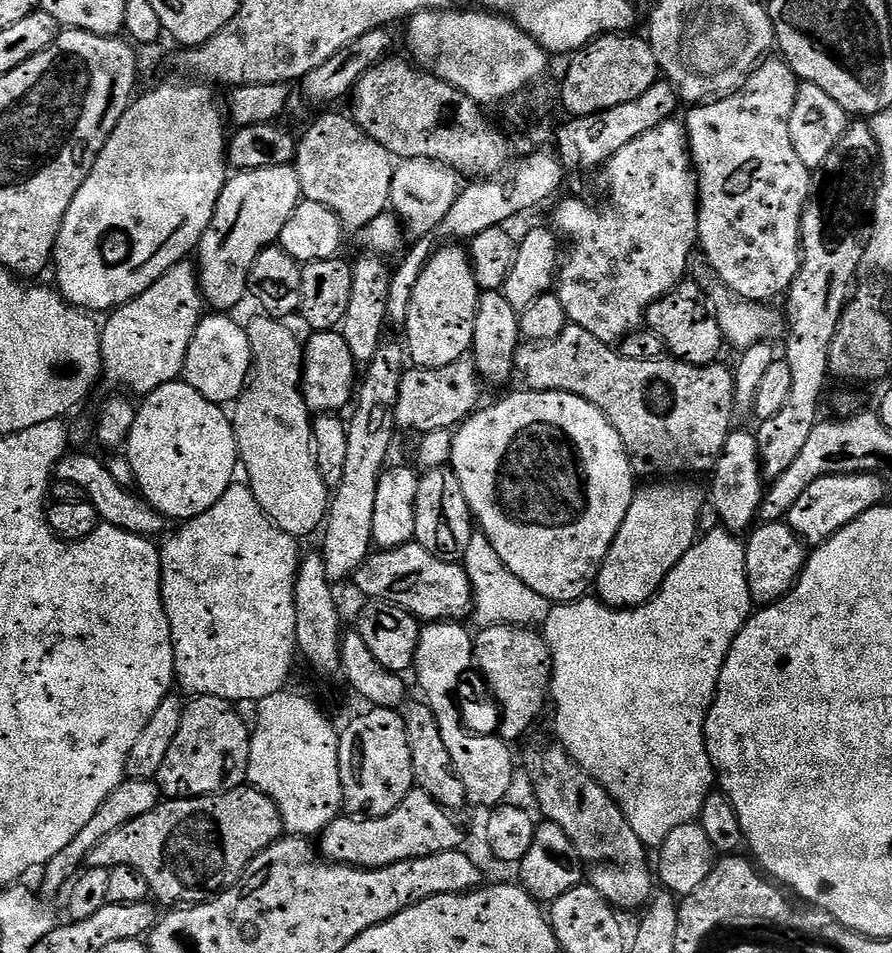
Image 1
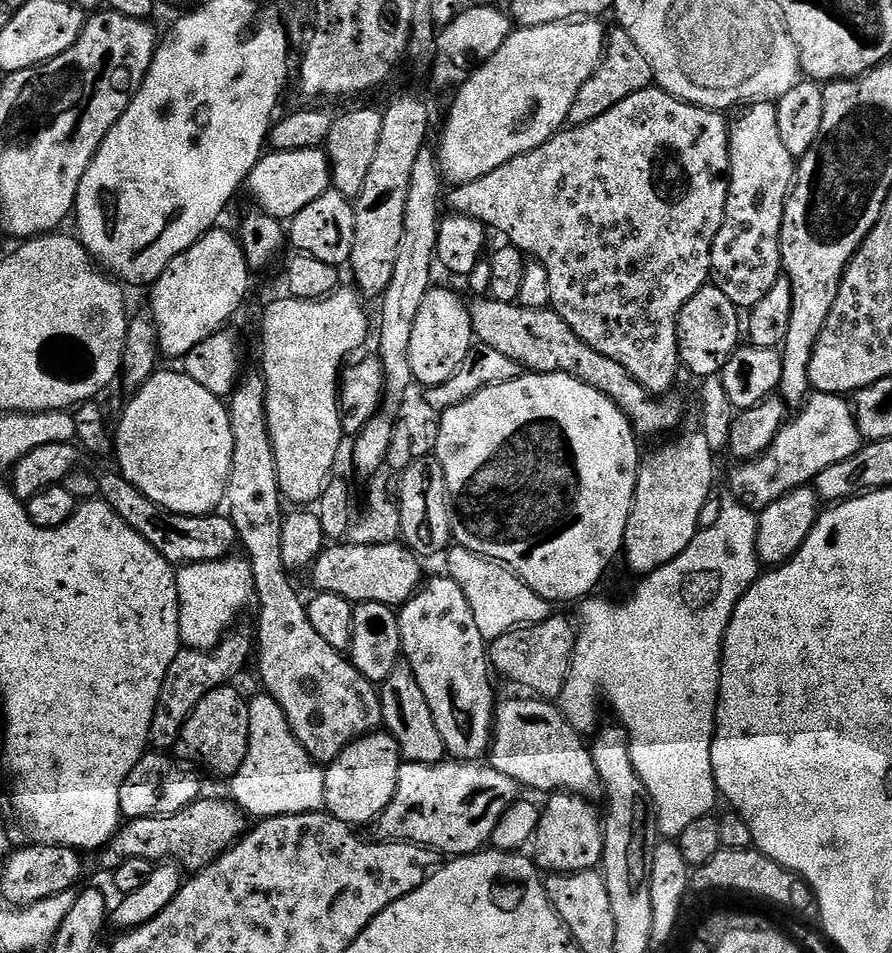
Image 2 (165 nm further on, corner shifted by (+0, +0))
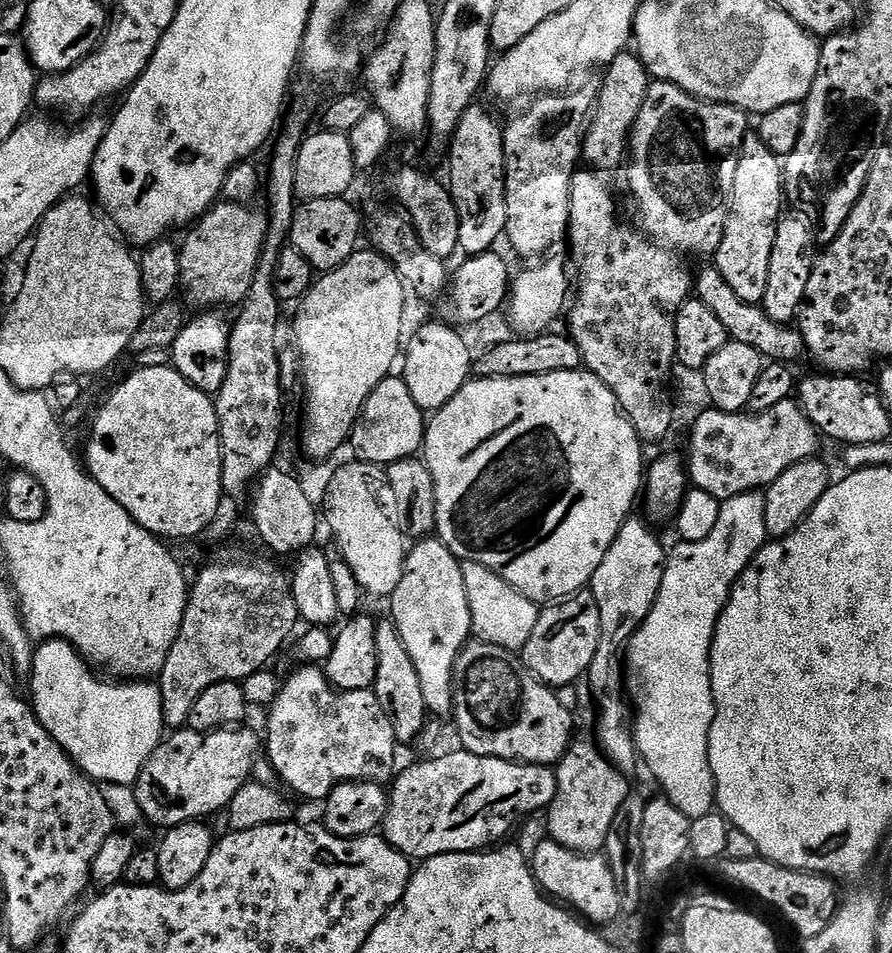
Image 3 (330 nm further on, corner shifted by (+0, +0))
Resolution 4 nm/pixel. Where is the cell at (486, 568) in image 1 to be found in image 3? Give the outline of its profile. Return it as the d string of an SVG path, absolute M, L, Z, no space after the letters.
M469 560L461 563L462 582L466 582L466 602L470 602L472 636L490 646L502 646L507 652L519 653L530 638L538 622L541 609L526 594L518 594L510 582L506 582L494 570Z

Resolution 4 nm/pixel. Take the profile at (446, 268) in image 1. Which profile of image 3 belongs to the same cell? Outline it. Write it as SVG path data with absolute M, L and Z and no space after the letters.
M447 322L440 324L424 324L412 336L412 341L407 341L406 351L402 356L402 379L406 386L410 386L410 395L414 402L426 414L434 414L462 386L468 383L474 372L474 352L468 349L468 344L459 336L457 329Z

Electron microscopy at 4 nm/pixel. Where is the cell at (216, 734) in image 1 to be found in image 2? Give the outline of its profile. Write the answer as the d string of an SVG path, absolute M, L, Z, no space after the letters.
M236 686L210 690L184 723L183 747L188 747L214 775L231 778L246 758L250 720L249 701Z

